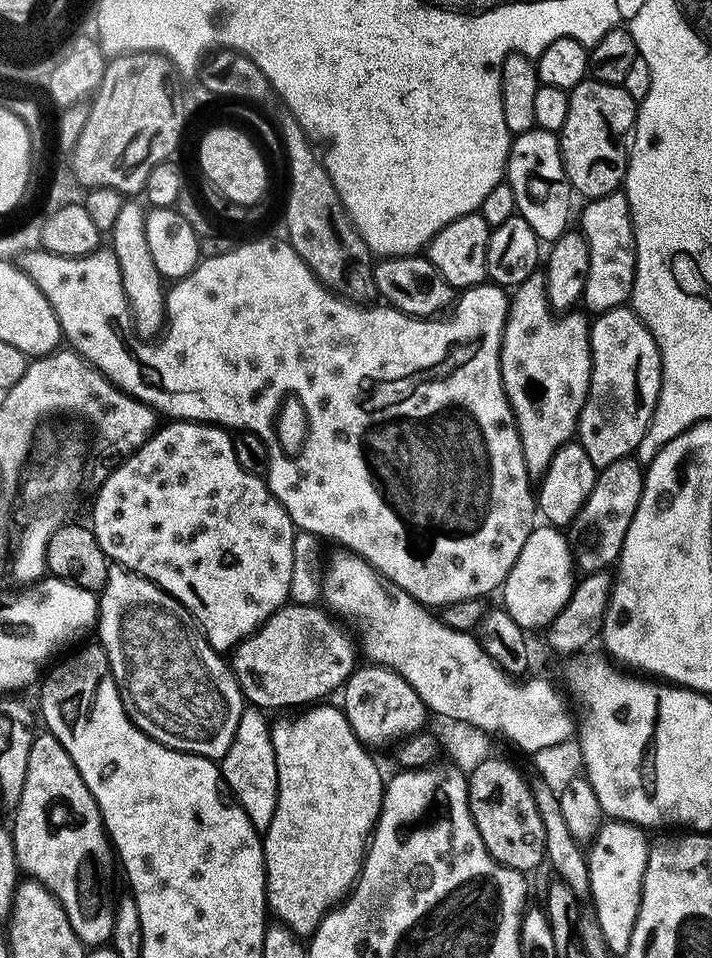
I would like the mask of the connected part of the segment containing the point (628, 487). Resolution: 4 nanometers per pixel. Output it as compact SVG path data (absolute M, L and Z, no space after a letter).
M630 458L619 460L601 469L590 497L568 526L566 535L573 552L573 563L583 573L605 571L619 559L626 531L641 500L643 471L633 462Z

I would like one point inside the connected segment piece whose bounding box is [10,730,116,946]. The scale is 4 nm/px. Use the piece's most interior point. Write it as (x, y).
(58, 833)

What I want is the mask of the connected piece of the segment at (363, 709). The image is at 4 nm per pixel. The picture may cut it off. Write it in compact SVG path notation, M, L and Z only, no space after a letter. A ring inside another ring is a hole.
M368 662L365 665L365 668L364 665L358 666L350 673L342 689L344 717L350 722L361 744L392 746L397 741L419 733L423 729L424 719L429 719L430 713L424 707L422 698L418 698L414 686L410 686L402 674L383 668L380 664Z

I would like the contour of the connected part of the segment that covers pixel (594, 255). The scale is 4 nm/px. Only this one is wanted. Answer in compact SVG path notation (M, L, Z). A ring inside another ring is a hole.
M623 191L612 192L597 200L588 200L580 212L579 231L588 240L590 274L586 293L587 311L592 314L609 312L629 303L636 273L636 243L632 233L632 211Z

